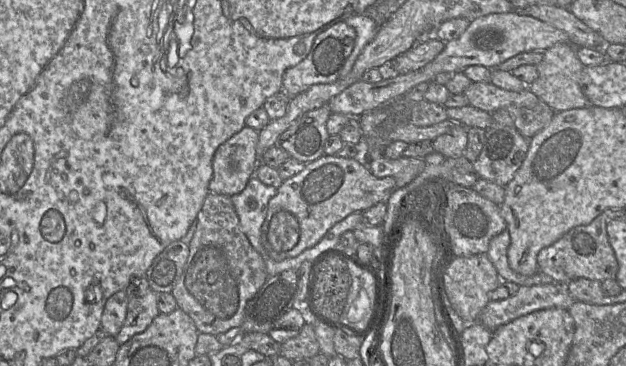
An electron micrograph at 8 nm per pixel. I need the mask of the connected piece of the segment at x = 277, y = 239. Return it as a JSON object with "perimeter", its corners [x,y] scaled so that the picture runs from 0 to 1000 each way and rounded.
{"perimeter":[[[514,423],[490,445],[476,475],[454,492],[442,530],[430,546],[427,587],[417,620],[417,661],[428,699],[439,713],[468,705],[505,669],[537,609],[565,579],[580,579],[605,552],[620,549],[633,516],[628,484],[602,486],[577,432]]]}

